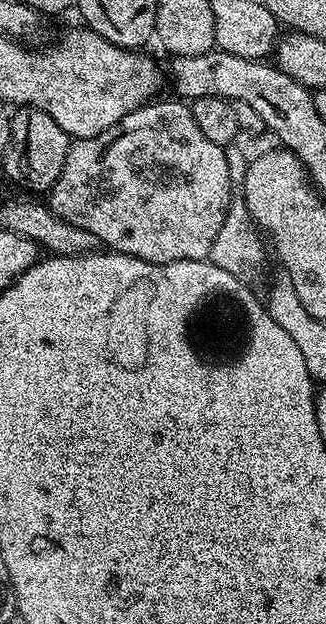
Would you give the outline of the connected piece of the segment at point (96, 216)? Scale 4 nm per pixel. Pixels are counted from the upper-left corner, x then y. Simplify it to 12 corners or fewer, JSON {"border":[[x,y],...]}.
{"border":[[186,102],[74,140],[49,206],[150,263],[207,259],[224,148]]}

